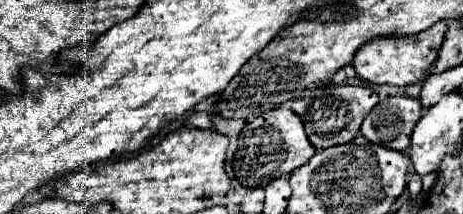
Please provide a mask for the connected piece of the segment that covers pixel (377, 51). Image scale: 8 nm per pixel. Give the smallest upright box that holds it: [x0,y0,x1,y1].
[353,23,447,85]

